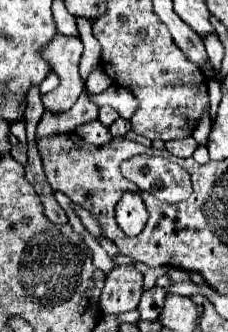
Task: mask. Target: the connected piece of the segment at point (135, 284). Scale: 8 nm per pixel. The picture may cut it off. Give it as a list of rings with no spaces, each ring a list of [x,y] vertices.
[[[134,263],[120,265],[106,275],[106,283],[100,295],[100,311],[104,315],[118,315],[138,307],[142,297],[144,275],[134,267]]]

